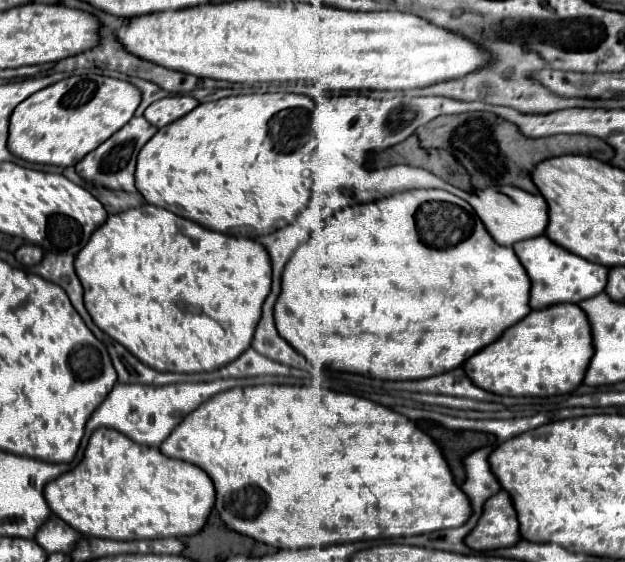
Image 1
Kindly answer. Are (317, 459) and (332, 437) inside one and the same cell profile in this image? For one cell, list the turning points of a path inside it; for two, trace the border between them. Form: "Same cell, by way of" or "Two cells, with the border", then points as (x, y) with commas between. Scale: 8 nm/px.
Same cell, by way of (326, 448)

